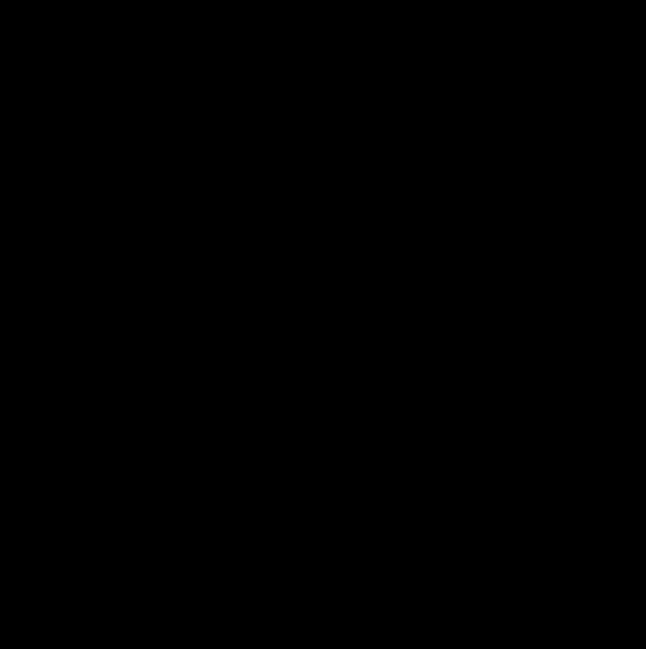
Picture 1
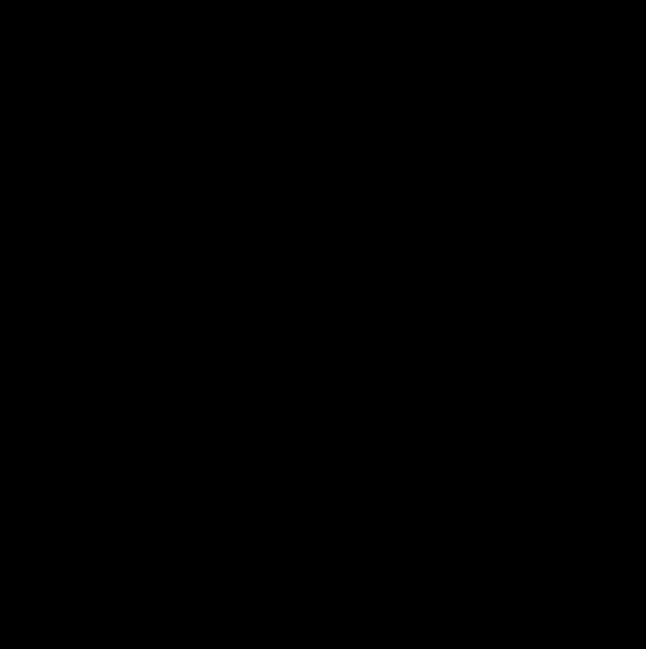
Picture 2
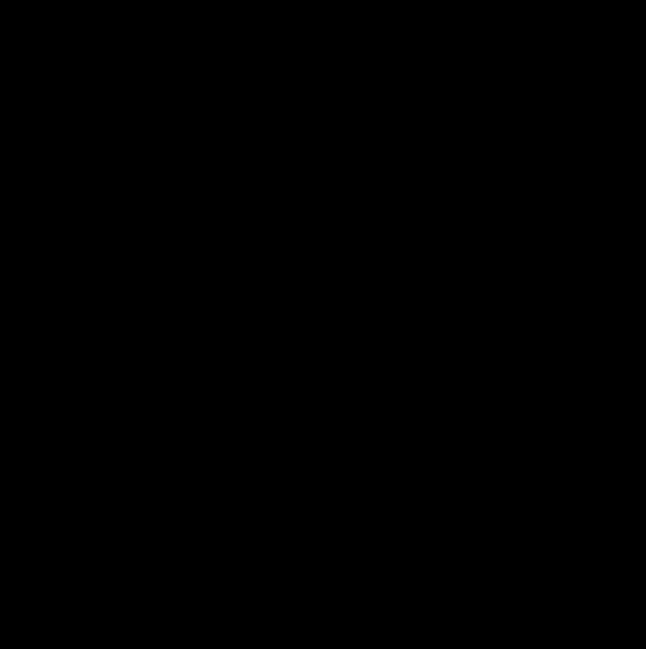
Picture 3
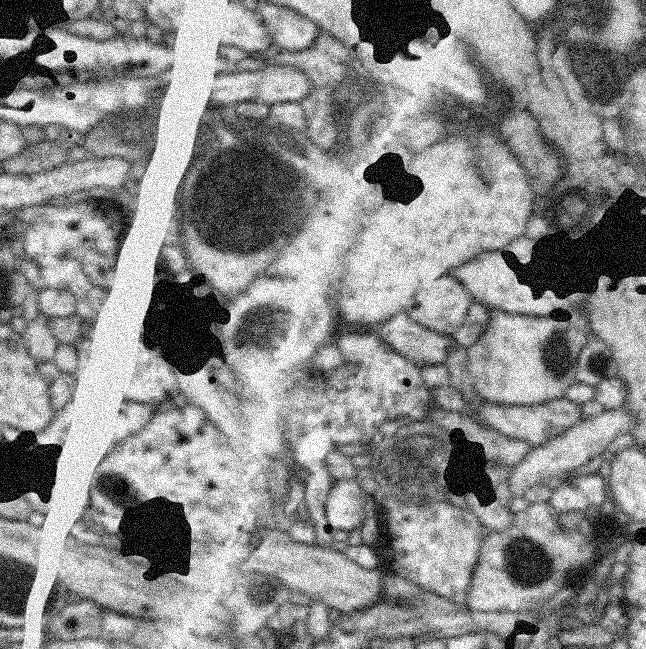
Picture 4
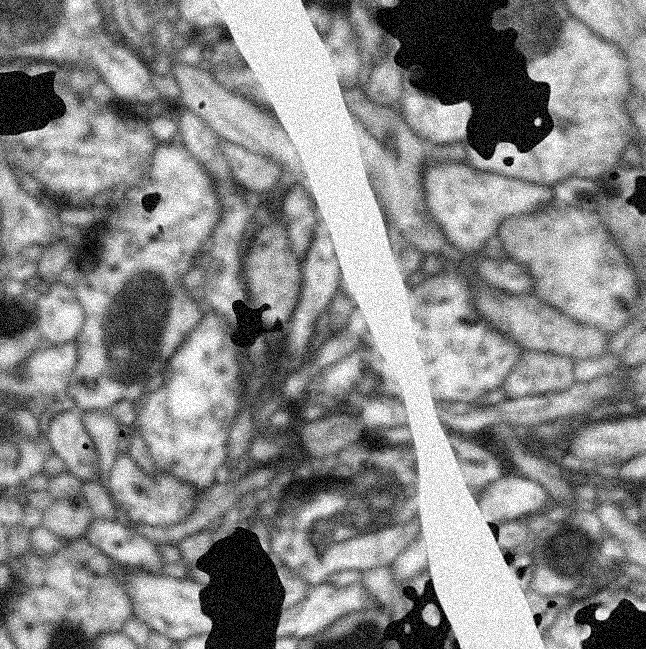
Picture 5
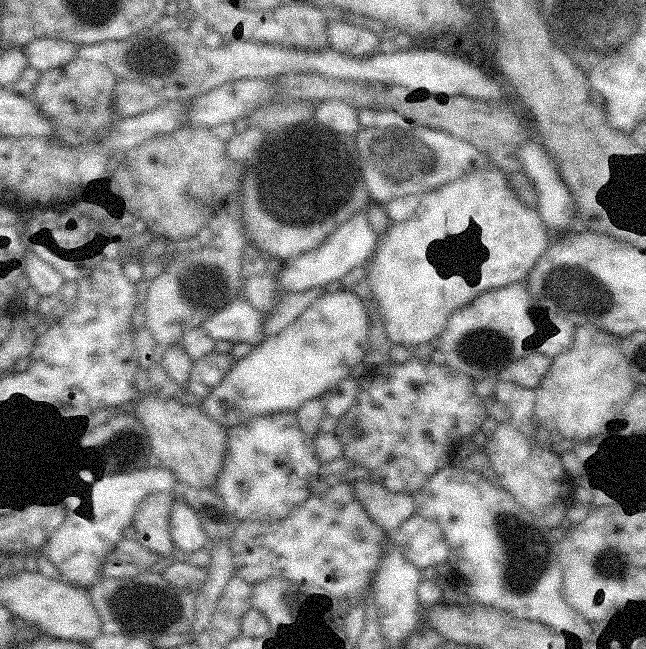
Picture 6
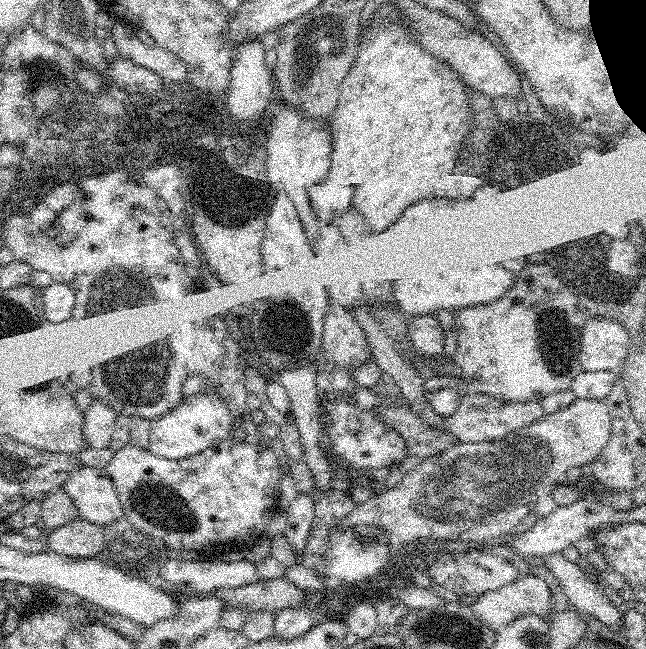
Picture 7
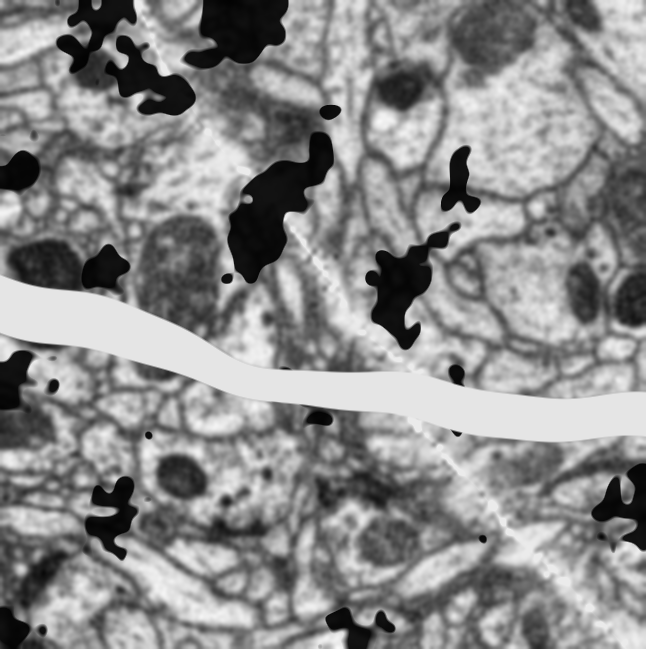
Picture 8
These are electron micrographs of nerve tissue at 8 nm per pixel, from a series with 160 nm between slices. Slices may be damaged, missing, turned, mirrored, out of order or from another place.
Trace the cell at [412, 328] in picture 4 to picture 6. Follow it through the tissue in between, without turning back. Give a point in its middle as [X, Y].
[528, 373]

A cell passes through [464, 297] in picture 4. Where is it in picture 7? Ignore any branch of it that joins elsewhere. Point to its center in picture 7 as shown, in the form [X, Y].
[426, 334]

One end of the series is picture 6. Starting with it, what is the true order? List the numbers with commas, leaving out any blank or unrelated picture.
6, 4, 7, 8, 5

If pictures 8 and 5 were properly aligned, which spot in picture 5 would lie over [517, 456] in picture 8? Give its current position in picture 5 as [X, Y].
[549, 413]

